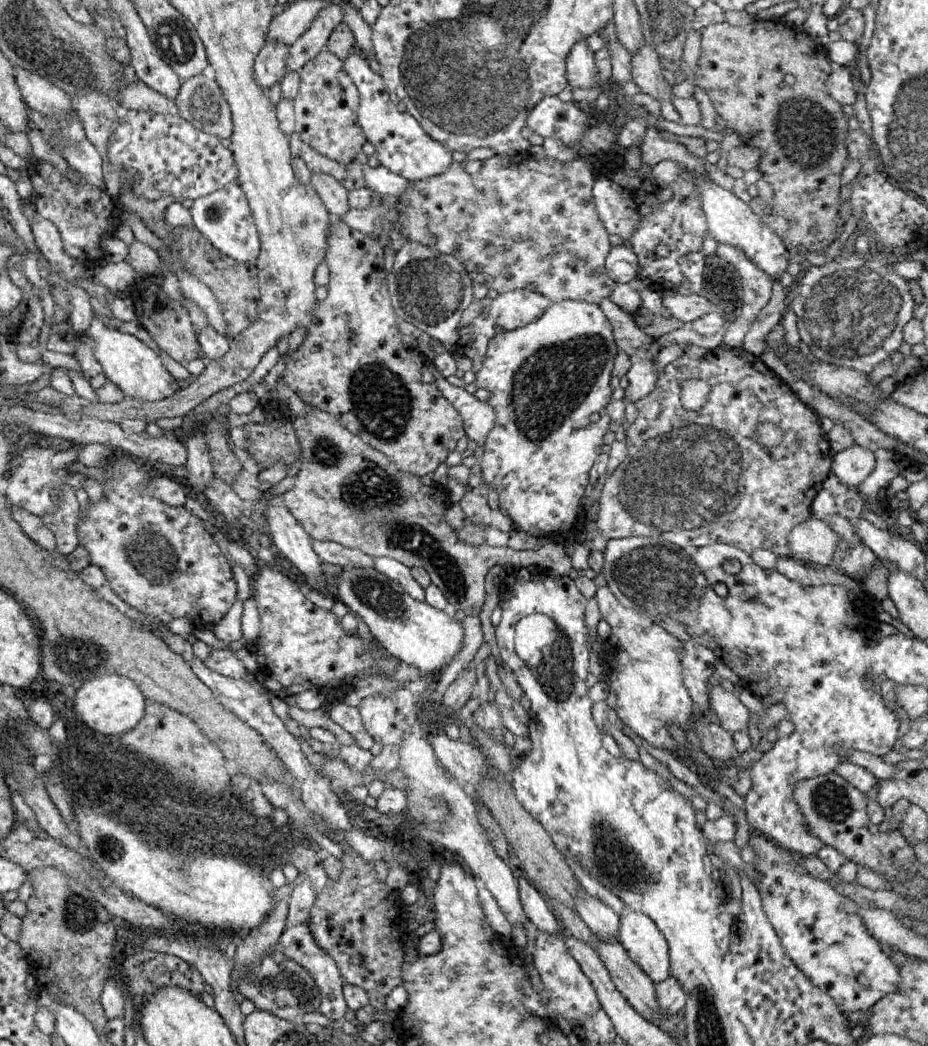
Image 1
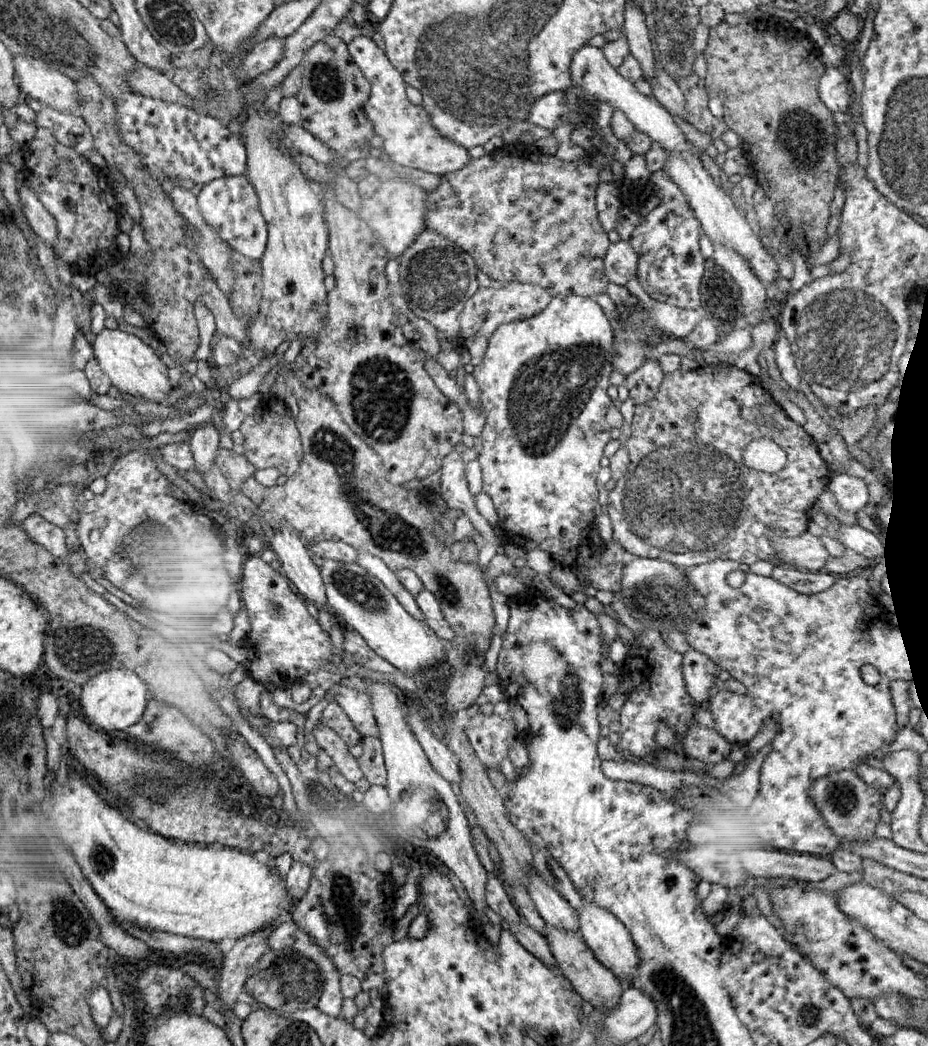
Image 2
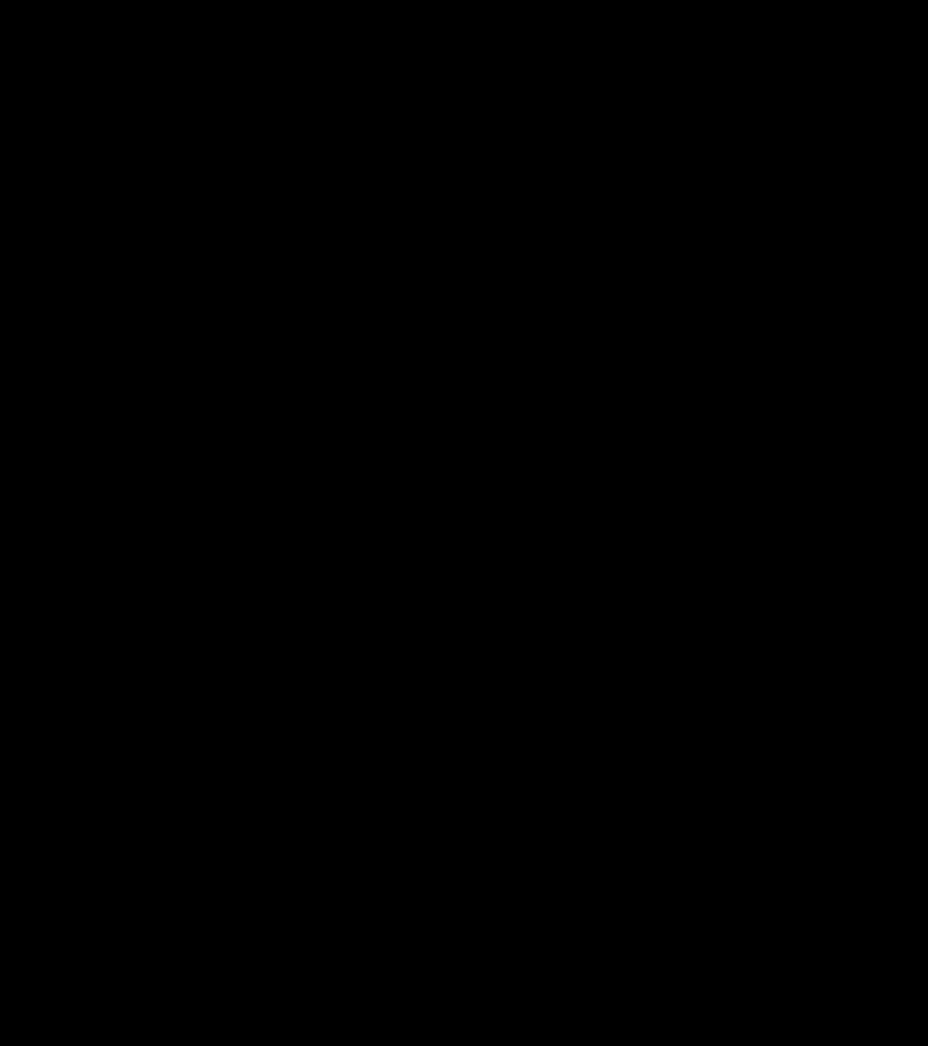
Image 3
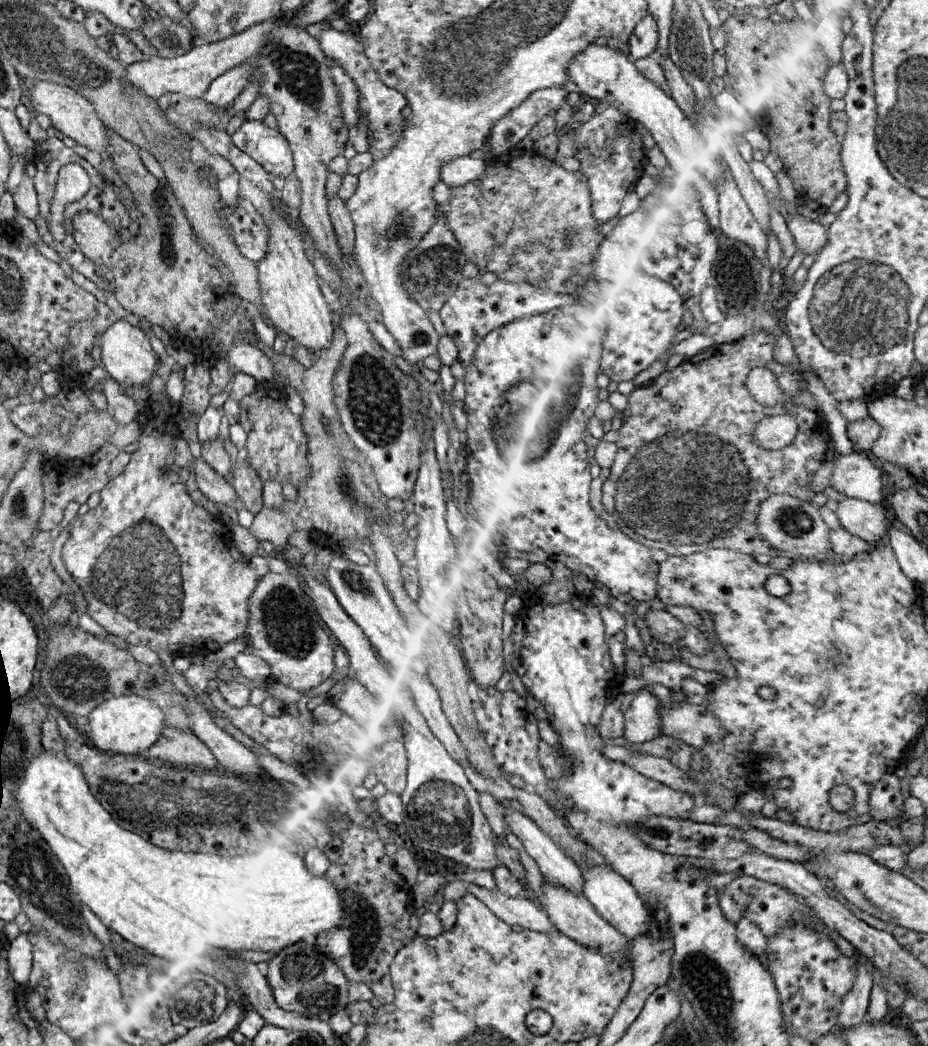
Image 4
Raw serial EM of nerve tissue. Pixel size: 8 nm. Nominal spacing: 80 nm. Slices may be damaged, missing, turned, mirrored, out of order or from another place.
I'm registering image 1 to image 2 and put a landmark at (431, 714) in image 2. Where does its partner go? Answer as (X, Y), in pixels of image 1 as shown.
(441, 704)

